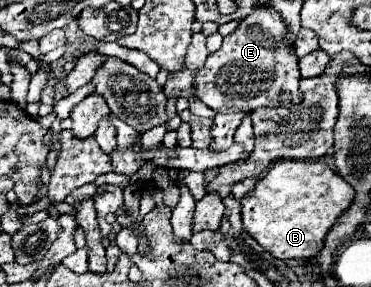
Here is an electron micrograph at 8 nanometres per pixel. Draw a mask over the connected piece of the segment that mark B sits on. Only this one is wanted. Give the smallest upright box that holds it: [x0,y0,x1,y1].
[241,161,353,259]

